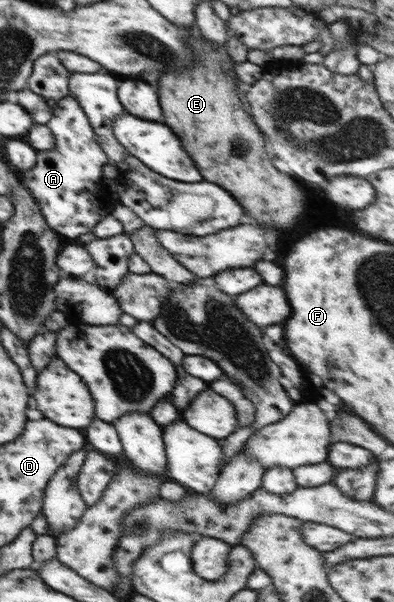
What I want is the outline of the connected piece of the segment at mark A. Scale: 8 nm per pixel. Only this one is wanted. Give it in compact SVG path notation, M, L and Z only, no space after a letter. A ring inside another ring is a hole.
M70 95L57 101L47 127L54 135L55 147L39 151L34 168L19 172L26 189L35 198L48 226L59 236L78 238L92 232L97 222L111 215L103 184L103 166L109 158L102 150L86 113Z

